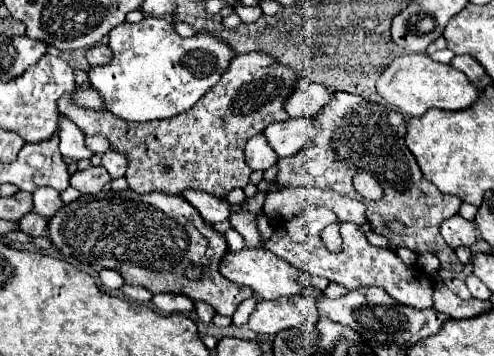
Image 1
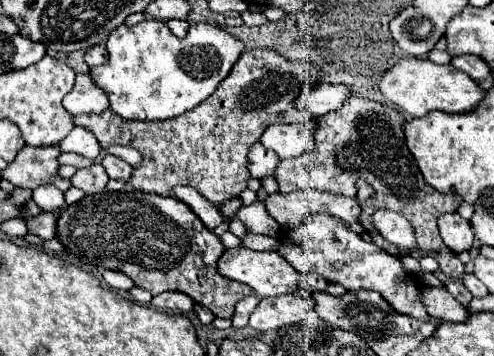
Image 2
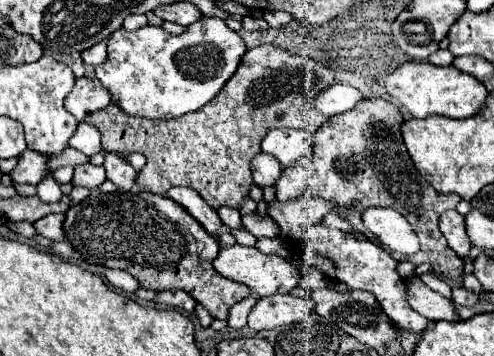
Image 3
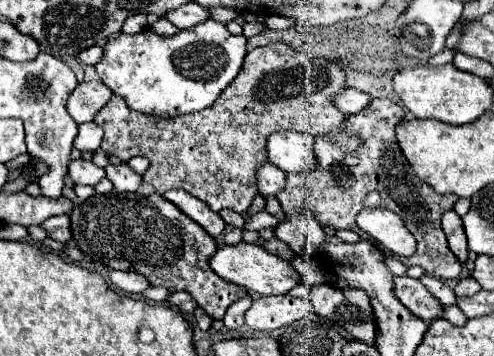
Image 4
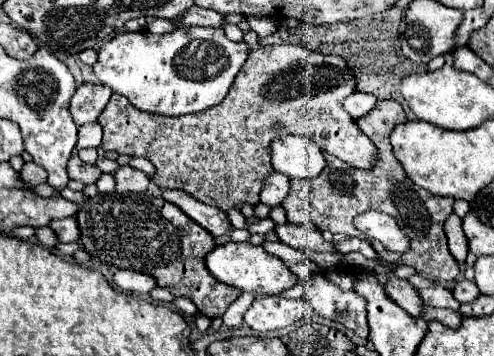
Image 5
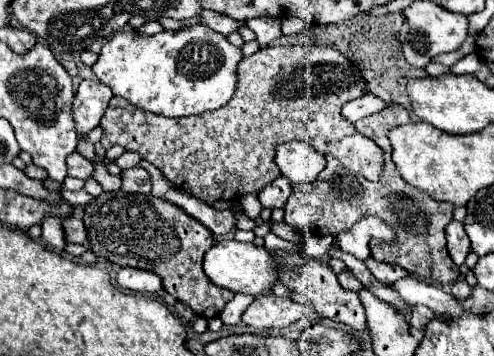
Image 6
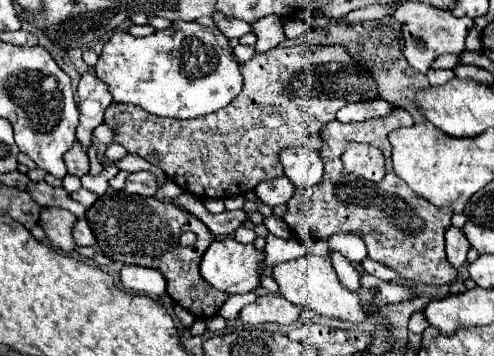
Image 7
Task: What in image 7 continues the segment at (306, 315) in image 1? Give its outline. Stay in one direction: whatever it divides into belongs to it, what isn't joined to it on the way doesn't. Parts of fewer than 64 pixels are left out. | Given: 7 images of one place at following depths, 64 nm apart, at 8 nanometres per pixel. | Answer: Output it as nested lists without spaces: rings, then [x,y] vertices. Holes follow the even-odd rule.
[[[264,294],[256,302],[248,304],[240,312],[240,320],[258,326],[258,324],[292,324],[302,314],[302,308],[288,302],[282,294]]]

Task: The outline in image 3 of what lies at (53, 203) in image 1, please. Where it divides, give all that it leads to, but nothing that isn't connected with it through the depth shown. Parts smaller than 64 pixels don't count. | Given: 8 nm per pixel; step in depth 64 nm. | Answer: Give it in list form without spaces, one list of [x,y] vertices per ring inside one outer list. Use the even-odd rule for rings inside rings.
[[[48,176],[48,180],[44,180],[44,182],[40,182],[38,186],[36,186],[36,196],[42,200],[42,202],[46,202],[46,204],[52,204],[52,202],[58,202],[60,198],[62,198],[62,192],[60,192],[60,184],[52,178],[52,176]]]

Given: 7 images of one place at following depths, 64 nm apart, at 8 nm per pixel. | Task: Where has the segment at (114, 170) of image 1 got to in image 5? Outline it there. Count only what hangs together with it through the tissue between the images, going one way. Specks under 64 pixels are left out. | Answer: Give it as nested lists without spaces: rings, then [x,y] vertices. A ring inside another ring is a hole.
[[[120,166],[114,172],[116,178],[116,192],[126,194],[126,192],[144,192],[146,186],[150,184],[148,176],[140,170],[134,170],[130,166]]]

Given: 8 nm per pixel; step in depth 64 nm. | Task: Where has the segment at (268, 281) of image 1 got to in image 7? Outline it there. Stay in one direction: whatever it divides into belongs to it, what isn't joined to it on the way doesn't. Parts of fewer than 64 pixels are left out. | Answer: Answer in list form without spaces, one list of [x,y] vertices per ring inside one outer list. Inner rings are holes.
[[[222,238],[222,240],[214,240],[210,244],[210,248],[206,250],[204,258],[202,258],[202,264],[200,264],[200,272],[202,272],[202,278],[222,290],[222,292],[228,292],[228,294],[246,294],[246,292],[252,292],[260,286],[260,268],[266,260],[266,254],[262,250],[256,250],[254,244],[240,244],[236,242],[234,238]]]

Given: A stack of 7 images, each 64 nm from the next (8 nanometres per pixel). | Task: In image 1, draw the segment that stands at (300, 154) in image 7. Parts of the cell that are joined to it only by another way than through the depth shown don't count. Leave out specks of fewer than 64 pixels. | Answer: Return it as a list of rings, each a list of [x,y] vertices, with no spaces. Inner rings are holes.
[[[290,118],[284,122],[270,124],[264,134],[268,136],[270,146],[280,158],[296,154],[312,138],[314,128],[308,118]]]

